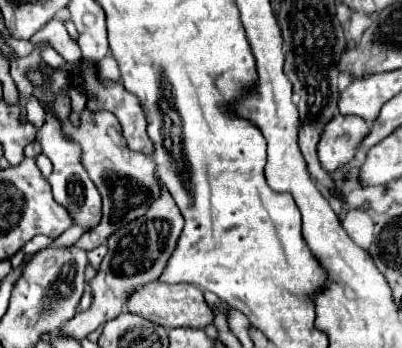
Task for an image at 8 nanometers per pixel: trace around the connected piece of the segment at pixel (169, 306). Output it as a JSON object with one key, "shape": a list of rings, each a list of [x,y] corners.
{"shape":[[[151,282],[143,288],[139,288],[137,292],[133,292],[133,296],[127,300],[127,310],[135,316],[147,318],[163,328],[205,328],[213,322],[213,312],[207,306],[205,298],[203,298],[203,290],[191,284],[163,284],[163,282]]]}

